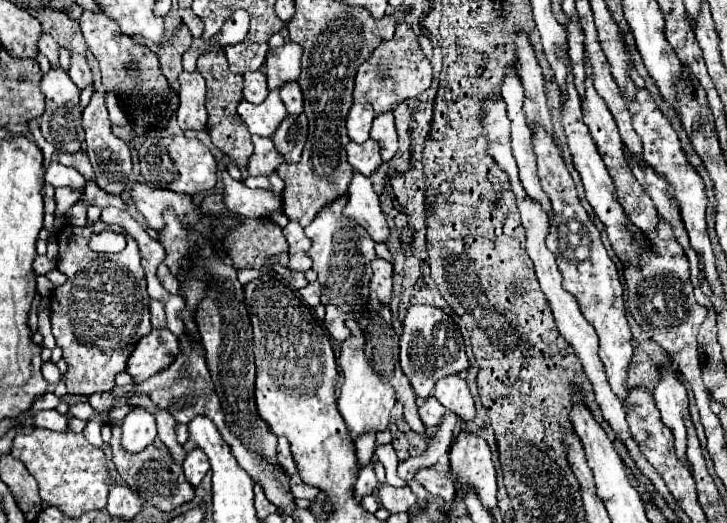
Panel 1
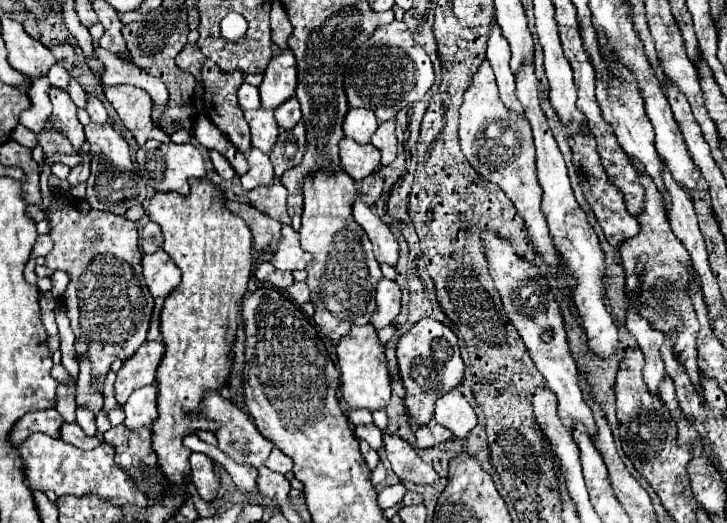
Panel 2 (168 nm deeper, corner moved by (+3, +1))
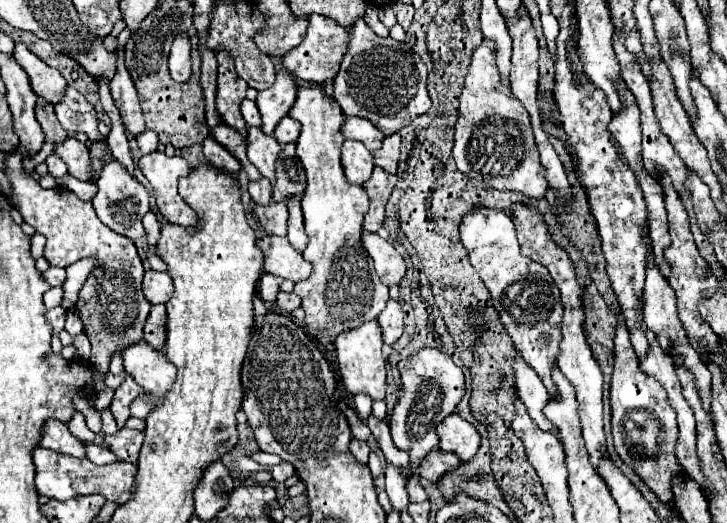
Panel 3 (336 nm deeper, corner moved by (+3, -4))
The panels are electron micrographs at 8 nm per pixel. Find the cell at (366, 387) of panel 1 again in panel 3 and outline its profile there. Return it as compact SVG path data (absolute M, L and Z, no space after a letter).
M377 320L371 322L363 322L359 328L353 330L345 330L335 338L335 346L337 346L337 364L339 364L339 372L343 378L345 388L351 394L359 394L365 392L369 394L373 400L381 400L385 398L385 358L383 358L383 338L381 338L381 328L377 324Z

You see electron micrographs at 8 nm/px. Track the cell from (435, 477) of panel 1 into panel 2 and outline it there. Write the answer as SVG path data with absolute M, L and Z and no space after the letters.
M383 433L383 443L385 443L387 459L391 461L393 471L403 483L415 483L415 485L441 483L441 477L437 475L437 471L429 463L425 463L417 455L417 451L409 443L405 443L401 437Z

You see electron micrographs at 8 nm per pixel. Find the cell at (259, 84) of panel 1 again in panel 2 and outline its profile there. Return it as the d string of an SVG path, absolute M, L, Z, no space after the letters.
M243 83L241 89L239 89L239 105L241 109L257 109L261 105L261 99L259 99L259 91L255 85L251 83Z

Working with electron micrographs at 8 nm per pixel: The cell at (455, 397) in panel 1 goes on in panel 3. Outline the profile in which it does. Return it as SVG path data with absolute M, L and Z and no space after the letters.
M451 414L437 426L439 450L453 452L461 462L469 462L479 450L479 432L461 416Z

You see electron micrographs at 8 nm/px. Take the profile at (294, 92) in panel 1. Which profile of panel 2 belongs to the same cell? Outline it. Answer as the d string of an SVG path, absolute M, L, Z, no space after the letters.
M291 97L291 99L287 99L287 103L277 107L275 109L275 119L283 129L295 127L301 121L301 107L299 107L297 97Z

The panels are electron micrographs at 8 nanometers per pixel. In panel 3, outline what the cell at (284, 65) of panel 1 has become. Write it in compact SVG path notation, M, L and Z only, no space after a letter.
M279 72L277 80L271 88L259 92L257 96L257 108L261 112L263 118L263 132L265 134L273 134L275 126L281 122L283 116L287 116L287 112L291 110L293 102L295 102L295 76L289 72Z

